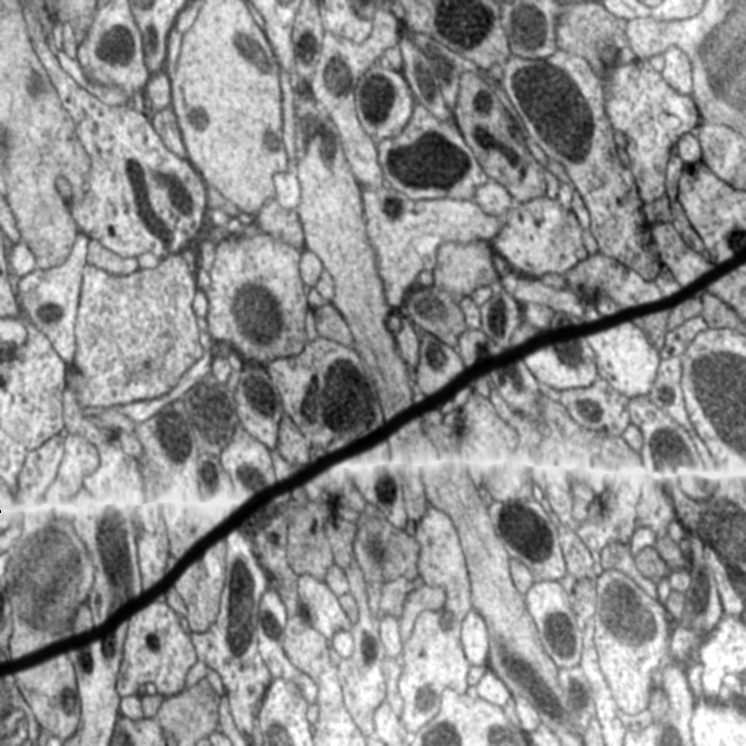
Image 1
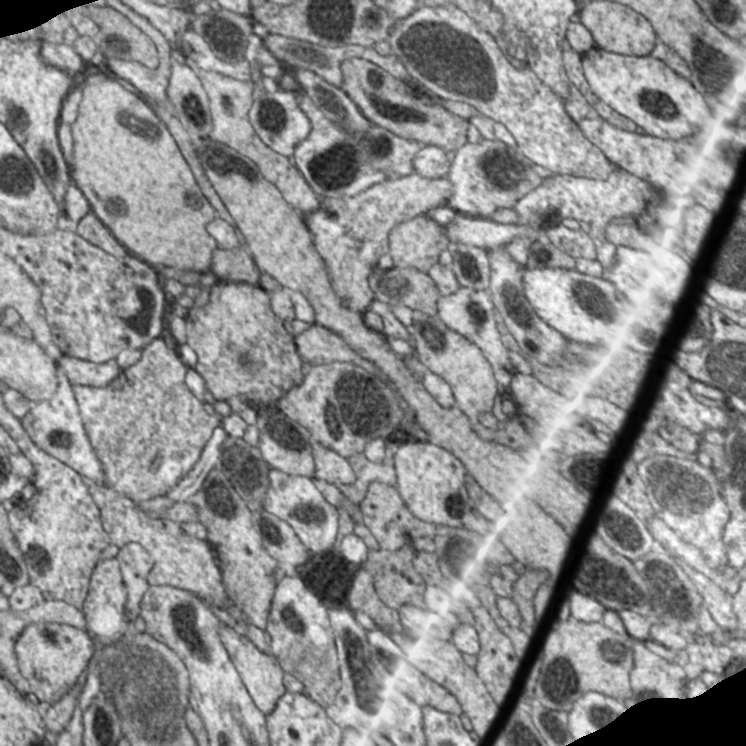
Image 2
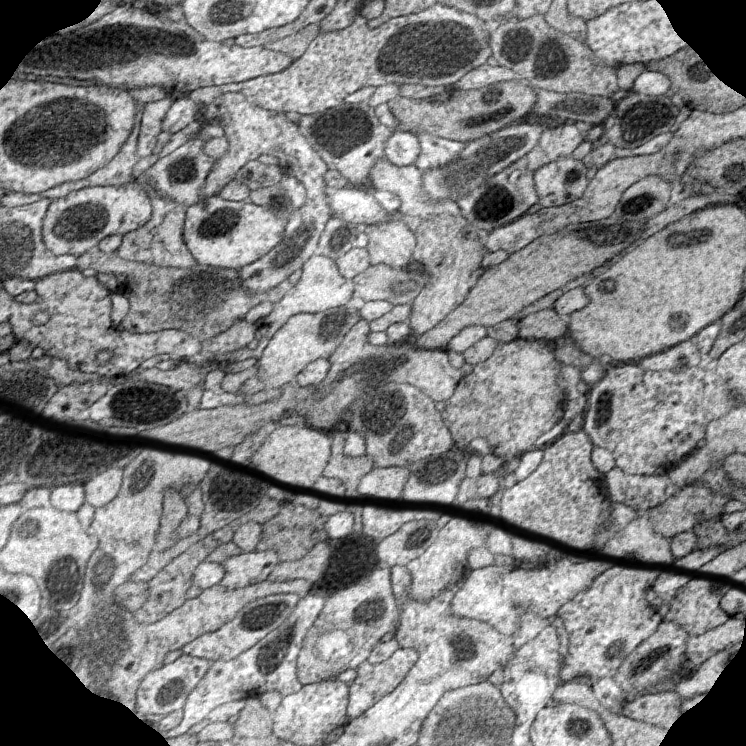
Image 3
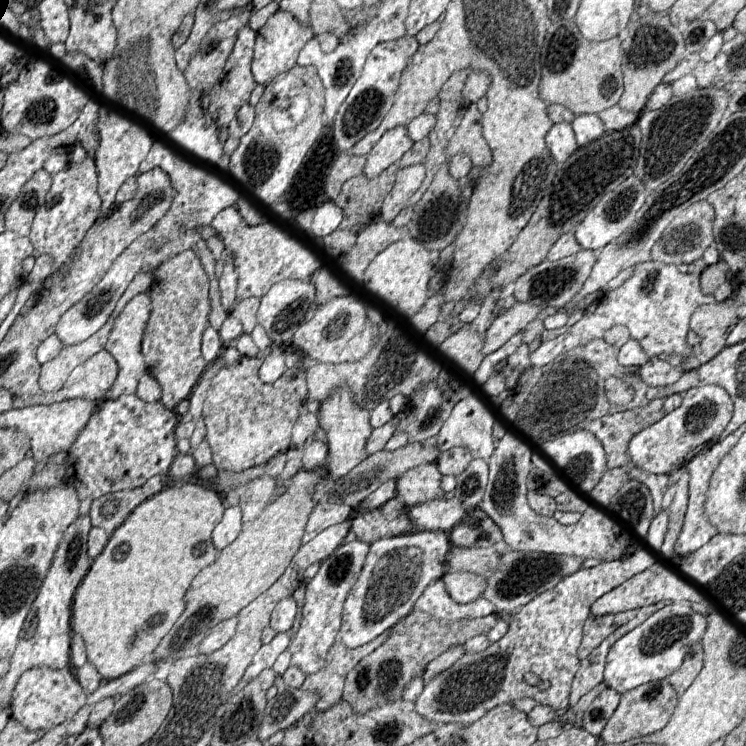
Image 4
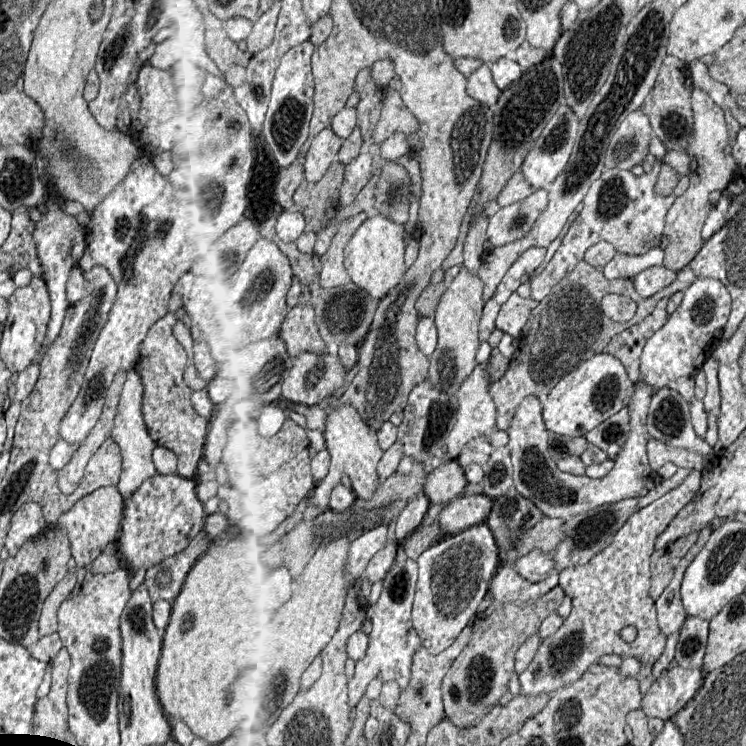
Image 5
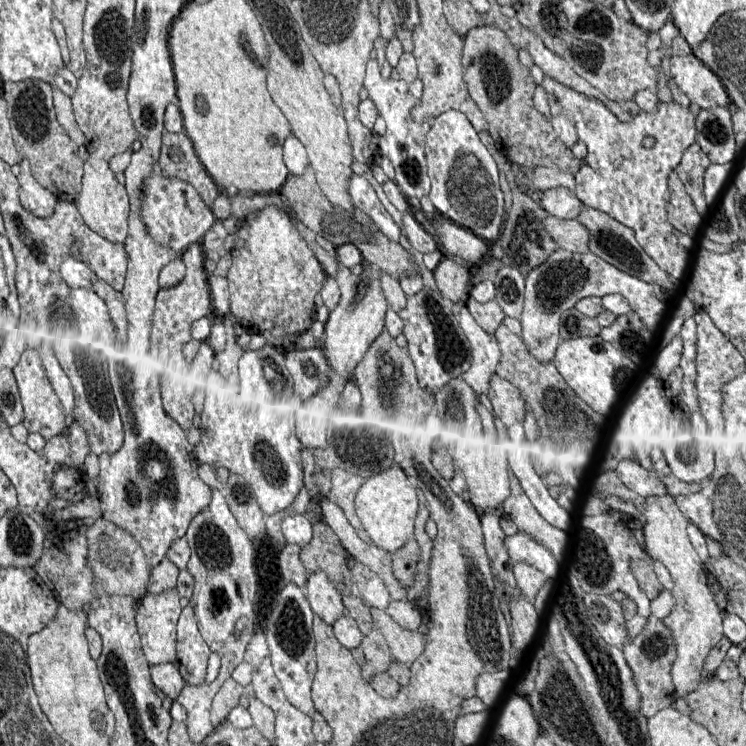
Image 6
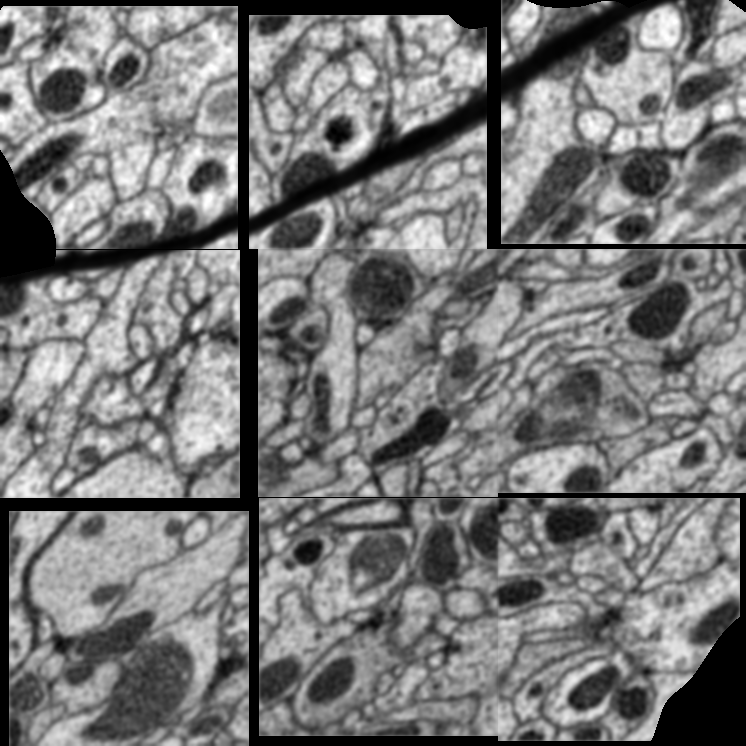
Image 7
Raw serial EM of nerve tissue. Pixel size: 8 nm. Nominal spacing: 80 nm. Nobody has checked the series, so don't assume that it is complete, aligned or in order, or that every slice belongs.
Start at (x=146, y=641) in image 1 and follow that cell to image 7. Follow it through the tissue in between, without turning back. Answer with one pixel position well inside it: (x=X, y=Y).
(x=334, y=77)

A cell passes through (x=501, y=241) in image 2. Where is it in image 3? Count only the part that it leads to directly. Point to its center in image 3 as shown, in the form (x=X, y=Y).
(x=356, y=204)

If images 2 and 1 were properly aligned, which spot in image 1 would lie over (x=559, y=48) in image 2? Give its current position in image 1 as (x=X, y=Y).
(x=669, y=149)

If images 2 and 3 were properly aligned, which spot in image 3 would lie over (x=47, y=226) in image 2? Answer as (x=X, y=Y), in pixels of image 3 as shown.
(x=731, y=366)

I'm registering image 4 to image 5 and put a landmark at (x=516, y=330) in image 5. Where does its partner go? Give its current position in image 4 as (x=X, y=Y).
(x=512, y=385)

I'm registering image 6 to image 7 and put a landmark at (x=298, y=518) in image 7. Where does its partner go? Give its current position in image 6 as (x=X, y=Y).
(x=387, y=192)

